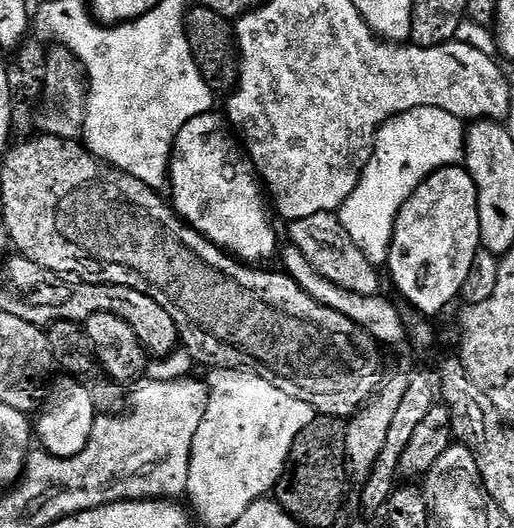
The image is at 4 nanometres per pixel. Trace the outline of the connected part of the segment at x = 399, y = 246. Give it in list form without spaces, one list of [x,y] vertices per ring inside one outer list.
[[[446,165],[436,173],[428,175],[411,192],[411,197],[403,204],[393,227],[393,239],[389,243],[387,269],[395,289],[412,305],[412,310],[423,315],[439,313],[454,297],[458,298],[471,266],[481,253],[479,243],[479,212],[477,211],[477,187],[459,165]]]

